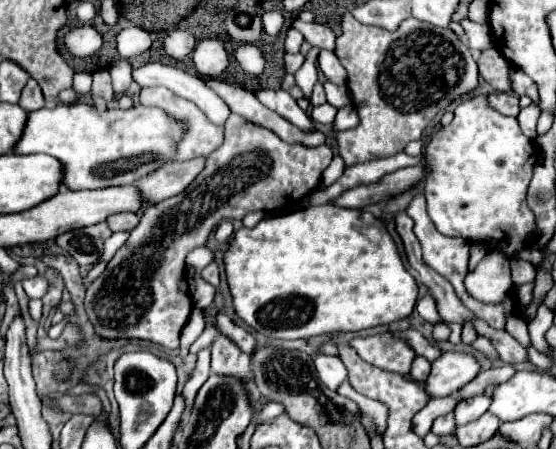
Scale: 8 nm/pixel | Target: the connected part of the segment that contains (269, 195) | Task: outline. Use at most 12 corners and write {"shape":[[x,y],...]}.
{"shape":[[231,113],[177,197],[145,209],[85,311],[103,339],[179,349],[185,255],[223,219],[299,207],[327,145]]}

